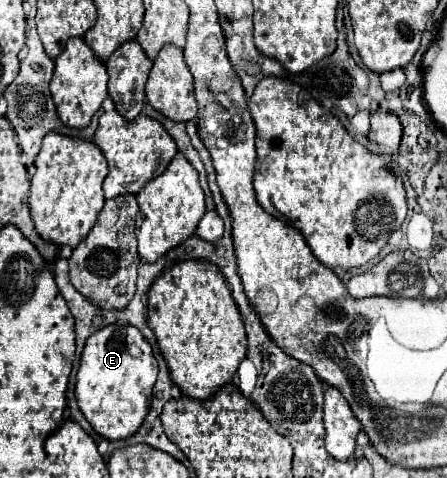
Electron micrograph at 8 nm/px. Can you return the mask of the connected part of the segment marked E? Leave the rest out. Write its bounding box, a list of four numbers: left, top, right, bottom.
[75,323,157,439]

